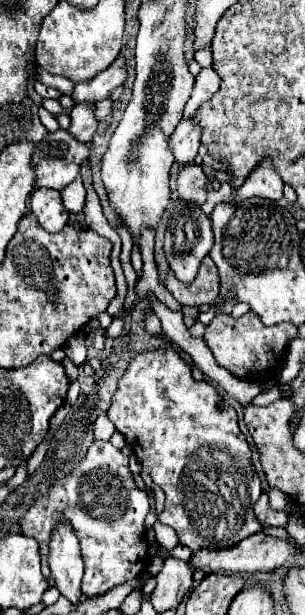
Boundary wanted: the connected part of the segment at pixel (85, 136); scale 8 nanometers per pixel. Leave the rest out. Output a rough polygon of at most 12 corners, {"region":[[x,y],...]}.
{"region":[[77,103],[67,131],[81,143],[91,141],[97,119],[93,103]]}

